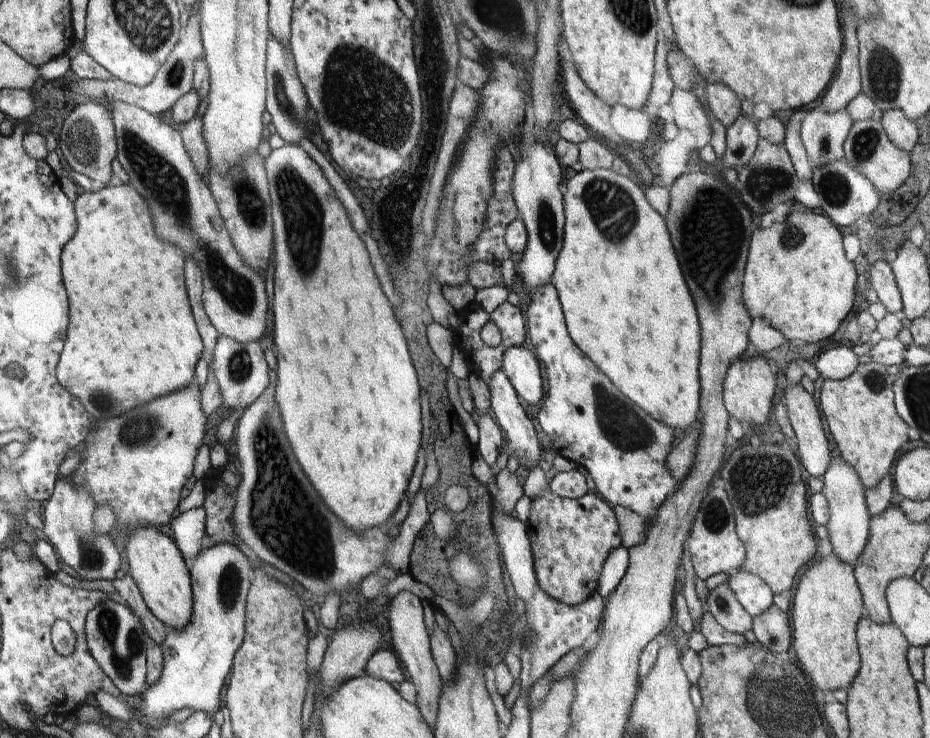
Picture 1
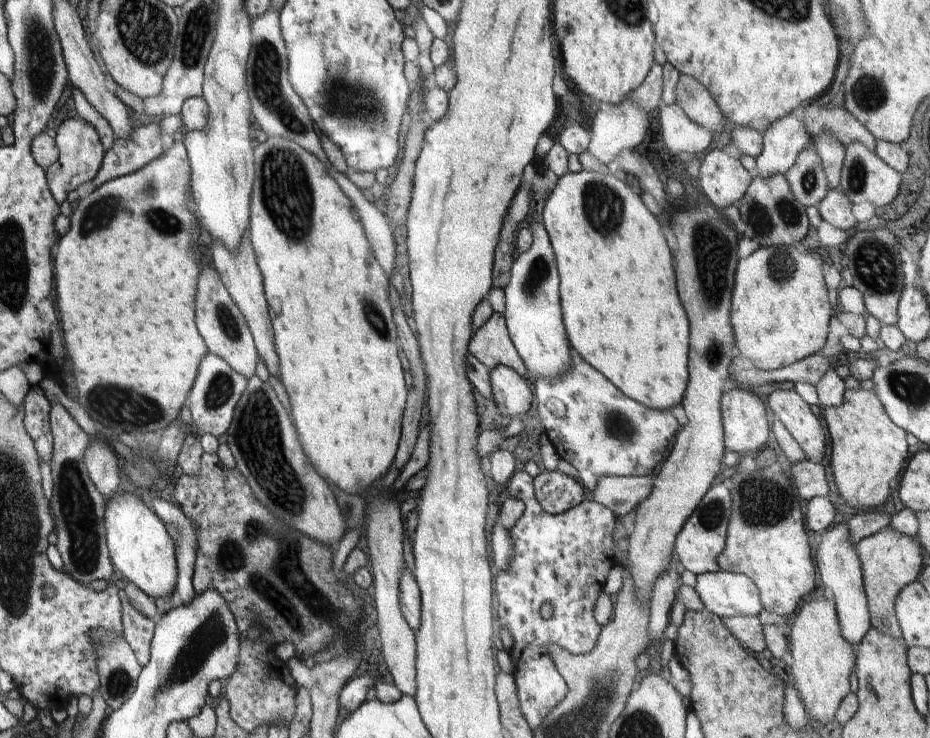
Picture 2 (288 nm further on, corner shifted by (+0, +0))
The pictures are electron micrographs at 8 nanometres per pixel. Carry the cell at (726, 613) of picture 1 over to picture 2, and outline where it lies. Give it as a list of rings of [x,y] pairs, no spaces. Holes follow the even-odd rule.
[[[725,618],[721,620],[727,630],[743,644],[743,648],[753,654],[753,652],[763,652],[765,646],[765,636],[763,636],[763,624],[759,622],[759,618]]]

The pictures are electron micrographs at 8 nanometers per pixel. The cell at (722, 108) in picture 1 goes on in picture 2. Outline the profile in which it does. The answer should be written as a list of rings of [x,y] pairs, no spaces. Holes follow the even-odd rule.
[[[679,76],[675,84],[675,106],[681,106],[685,116],[709,132],[719,132],[725,116],[719,112],[709,90],[693,76]]]

